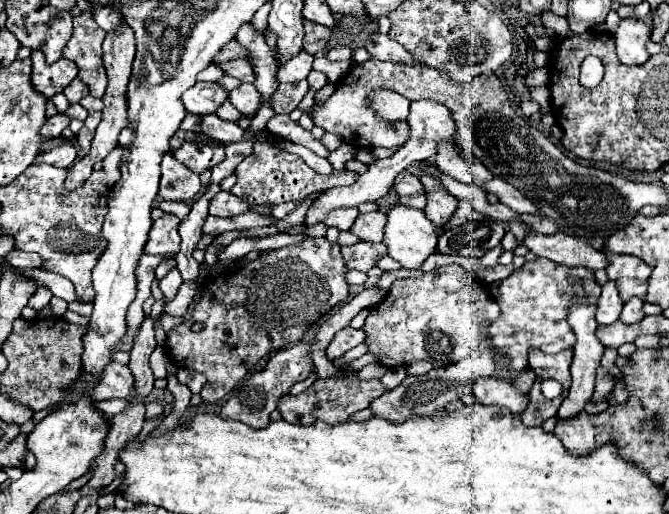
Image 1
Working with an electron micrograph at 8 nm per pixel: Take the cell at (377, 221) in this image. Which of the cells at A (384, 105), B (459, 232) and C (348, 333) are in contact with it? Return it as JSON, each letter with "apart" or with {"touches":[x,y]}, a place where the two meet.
{"A":"apart","B":"apart","C":"apart"}

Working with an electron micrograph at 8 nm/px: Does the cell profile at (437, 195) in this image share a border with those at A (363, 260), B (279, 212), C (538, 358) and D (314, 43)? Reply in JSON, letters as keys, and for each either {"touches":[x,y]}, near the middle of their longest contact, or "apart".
{"A":"apart","B":"apart","C":"apart","D":"apart"}

